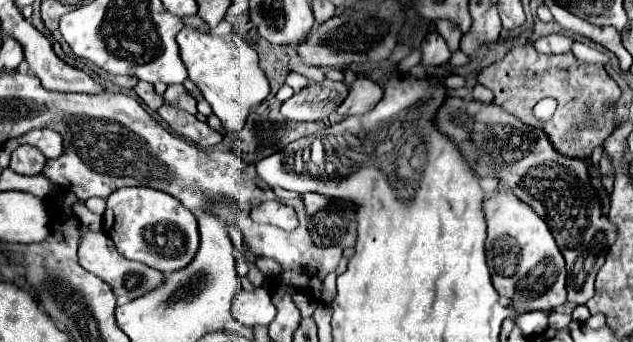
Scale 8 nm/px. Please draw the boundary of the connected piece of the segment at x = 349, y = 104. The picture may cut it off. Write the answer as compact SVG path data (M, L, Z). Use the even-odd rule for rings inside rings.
M355 79L349 85L349 93L347 93L345 101L339 105L337 113L343 115L343 117L367 113L379 103L381 97L383 97L381 85L377 85L377 83L369 81L369 79Z

